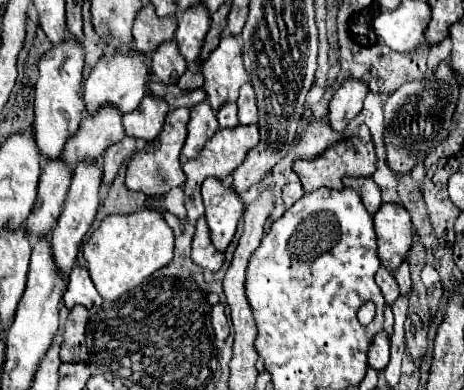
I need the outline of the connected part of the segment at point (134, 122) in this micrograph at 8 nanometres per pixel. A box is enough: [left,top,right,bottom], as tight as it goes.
[122,95,170,143]

